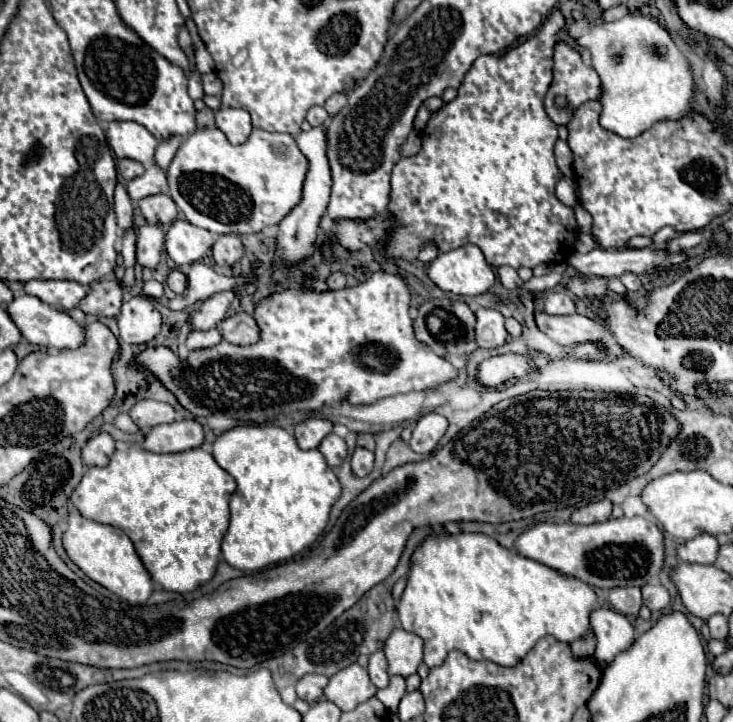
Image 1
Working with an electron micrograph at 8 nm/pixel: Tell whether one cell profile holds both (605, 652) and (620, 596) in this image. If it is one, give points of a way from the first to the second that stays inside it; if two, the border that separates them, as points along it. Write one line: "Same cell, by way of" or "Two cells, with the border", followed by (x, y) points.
Two cells, with the border (608, 605), (609, 607), (612, 607), (615, 611), (618, 611), (619, 613), (622, 613), (623, 615), (626, 615), (631, 618)

